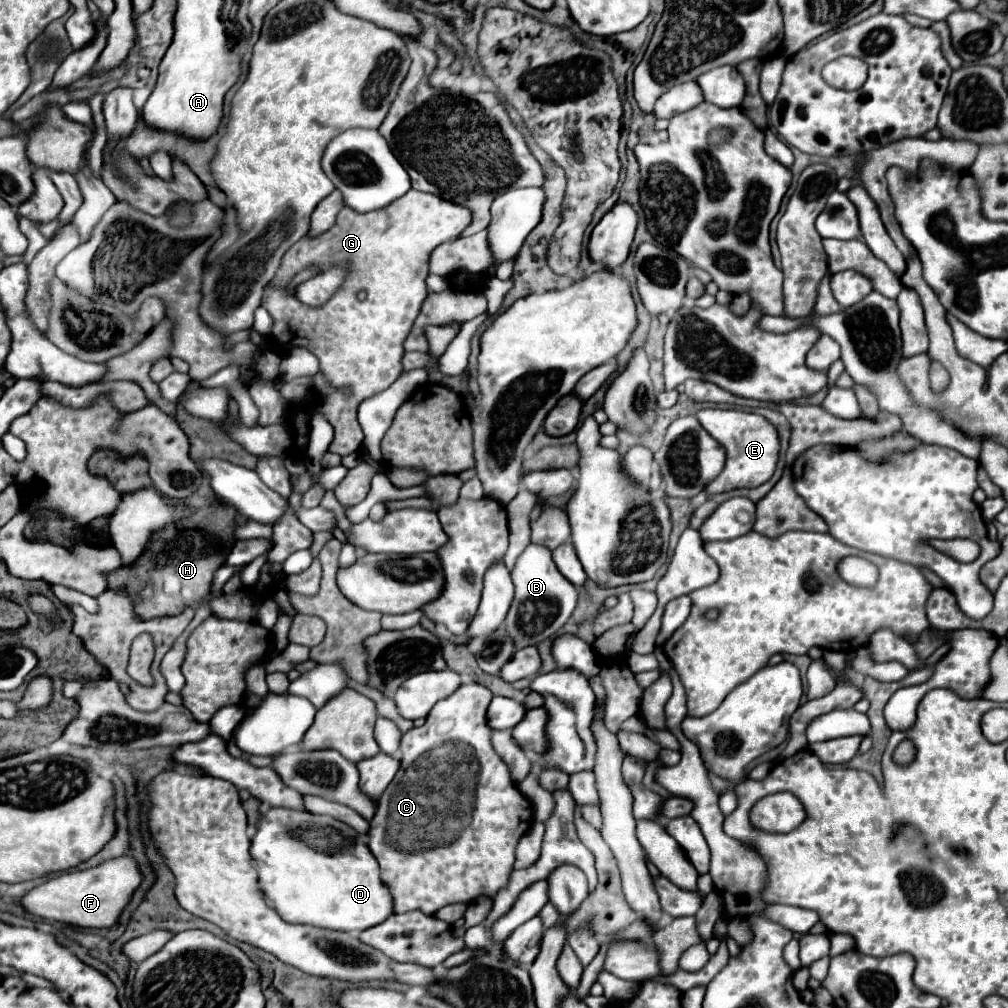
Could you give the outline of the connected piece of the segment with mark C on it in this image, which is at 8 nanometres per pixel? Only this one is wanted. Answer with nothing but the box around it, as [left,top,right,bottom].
[370,682,532,914]

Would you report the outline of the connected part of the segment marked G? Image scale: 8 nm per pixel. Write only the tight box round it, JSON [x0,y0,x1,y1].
[262,190,470,458]

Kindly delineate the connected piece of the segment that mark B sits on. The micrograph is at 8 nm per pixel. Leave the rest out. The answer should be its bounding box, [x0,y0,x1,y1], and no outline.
[506,542,578,648]

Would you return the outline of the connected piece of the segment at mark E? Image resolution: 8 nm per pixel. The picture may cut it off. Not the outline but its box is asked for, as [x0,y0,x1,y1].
[698,410,780,496]

